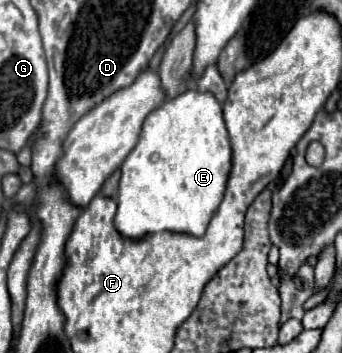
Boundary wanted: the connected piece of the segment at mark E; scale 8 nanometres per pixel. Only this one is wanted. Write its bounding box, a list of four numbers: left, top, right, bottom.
[114,87,232,237]

